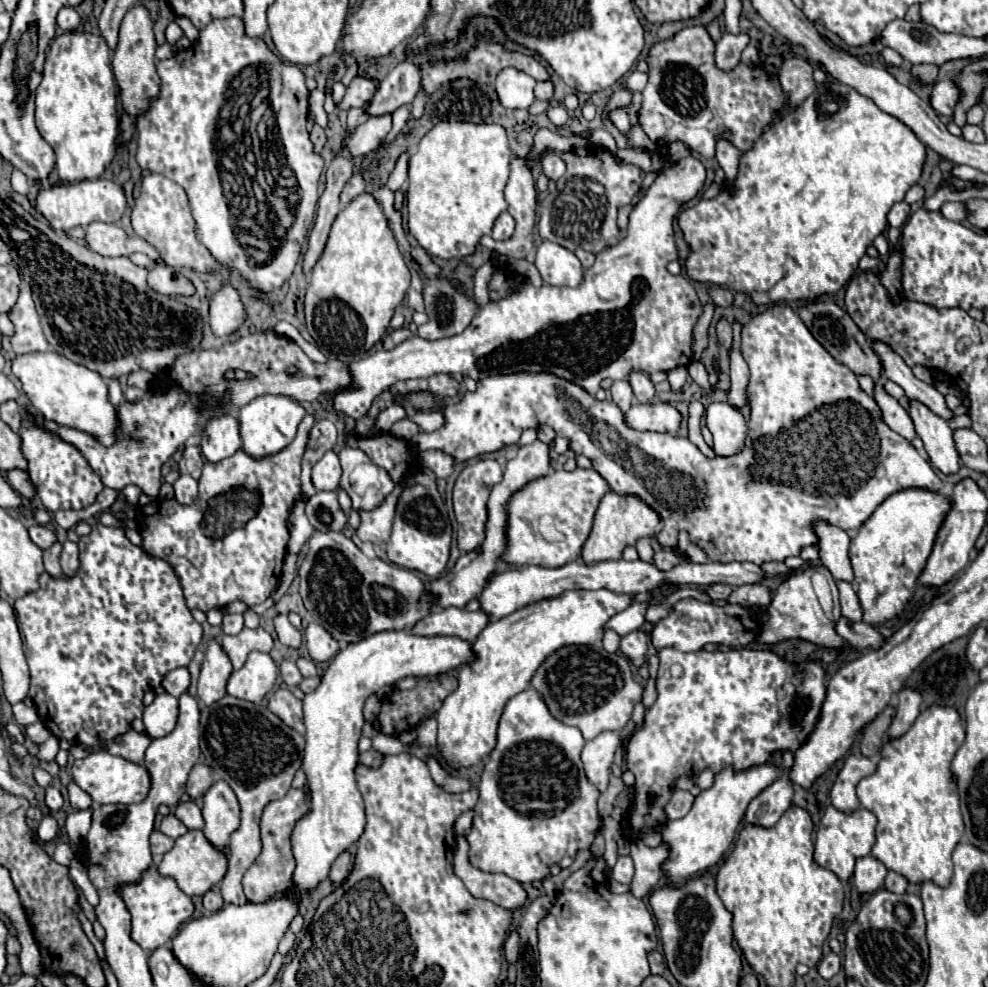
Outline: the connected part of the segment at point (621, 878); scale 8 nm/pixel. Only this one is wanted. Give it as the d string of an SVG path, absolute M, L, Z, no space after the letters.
M628 855L626 857L618 857L618 863L612 869L612 879L618 881L618 883L630 885L632 877L634 877L634 863L632 863L632 859Z

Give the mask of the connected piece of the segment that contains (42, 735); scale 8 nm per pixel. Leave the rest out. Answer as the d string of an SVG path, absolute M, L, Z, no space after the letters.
M36 723L36 725L28 727L28 737L40 745L42 741L46 741L50 737L50 731L42 723Z

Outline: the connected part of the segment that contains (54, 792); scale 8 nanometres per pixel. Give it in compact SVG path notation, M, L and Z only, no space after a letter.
M48 785L46 787L46 805L50 811L58 811L62 807L62 795L60 795L60 789L56 785Z

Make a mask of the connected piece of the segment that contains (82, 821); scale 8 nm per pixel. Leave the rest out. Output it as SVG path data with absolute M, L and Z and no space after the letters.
M92 807L84 811L72 811L66 817L66 833L74 845L80 845L90 829L90 817L92 817Z

